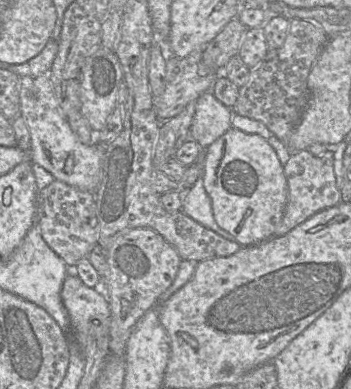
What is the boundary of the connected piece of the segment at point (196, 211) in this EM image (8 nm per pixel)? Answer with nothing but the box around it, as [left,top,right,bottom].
[181,174,235,241]

